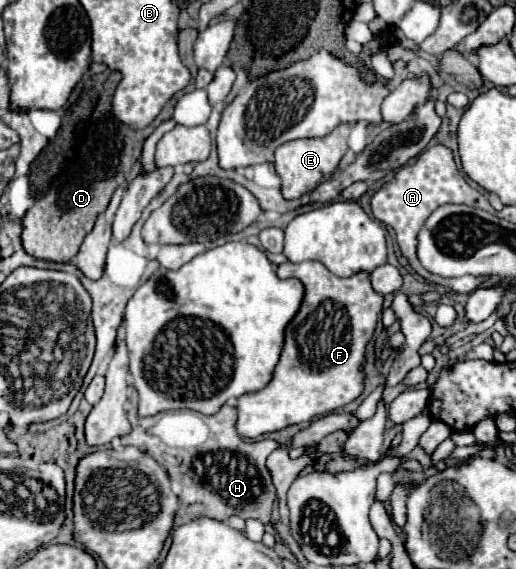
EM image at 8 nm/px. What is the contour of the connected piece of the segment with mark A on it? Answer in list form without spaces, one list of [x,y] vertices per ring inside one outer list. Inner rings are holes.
[[[435,144],[431,148],[427,148],[425,152],[421,152],[413,164],[403,166],[393,180],[389,180],[387,184],[383,184],[371,198],[371,212],[377,220],[381,220],[383,224],[389,224],[395,234],[397,234],[397,244],[401,248],[401,254],[409,260],[411,268],[423,276],[427,282],[433,284],[441,284],[441,286],[449,286],[455,292],[473,292],[477,286],[481,286],[485,280],[483,278],[475,278],[475,276],[459,276],[459,278],[443,278],[437,274],[427,272],[417,258],[417,236],[419,236],[419,228],[423,228],[427,216],[431,216],[431,212],[443,204],[465,204],[465,206],[473,206],[473,208],[483,208],[491,214],[497,214],[489,200],[477,192],[475,188],[471,188],[465,178],[461,176],[455,160],[453,160],[453,152],[443,146],[443,144]]]

